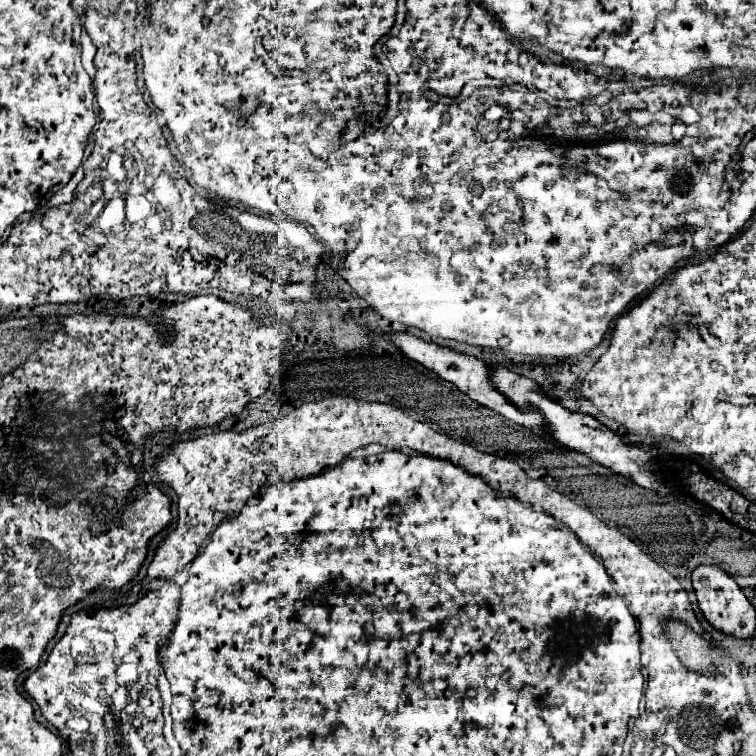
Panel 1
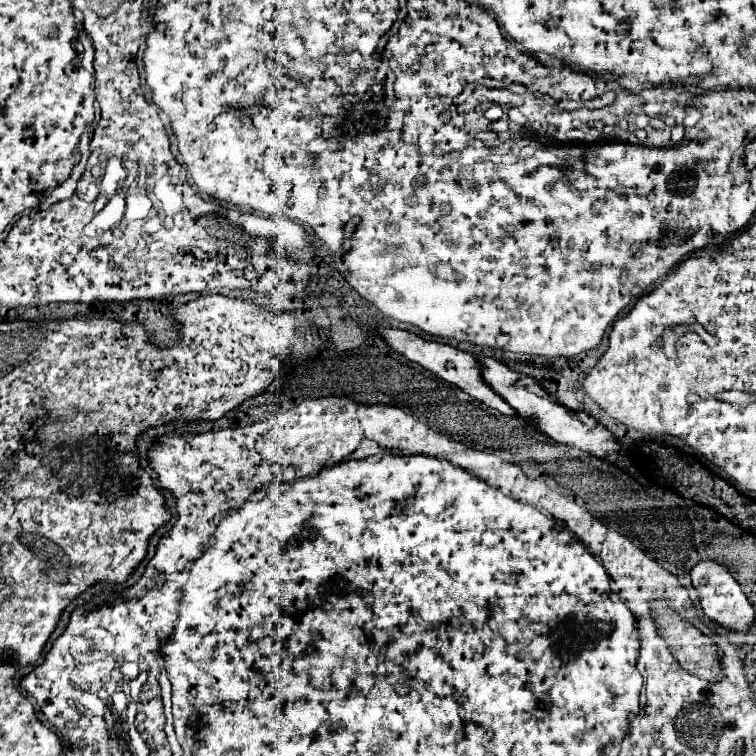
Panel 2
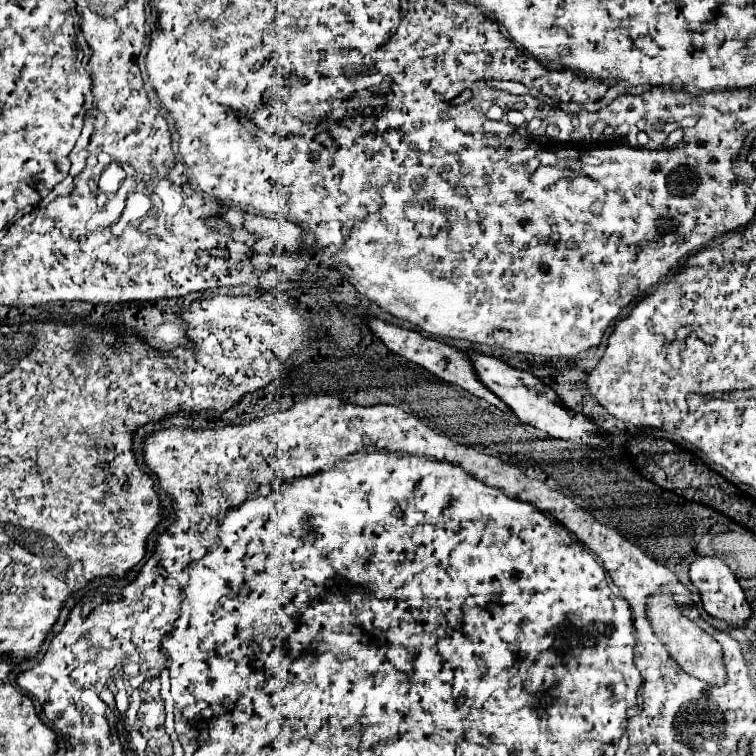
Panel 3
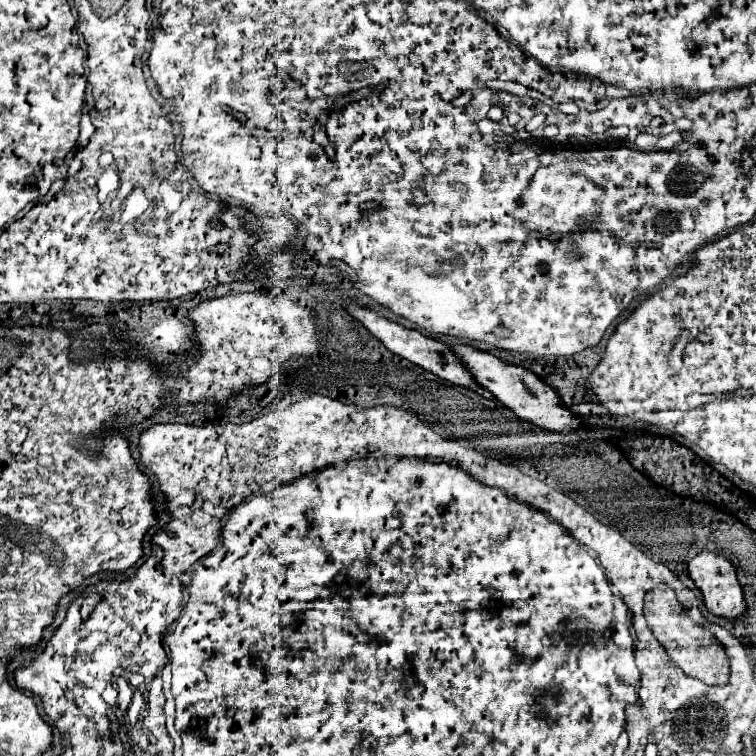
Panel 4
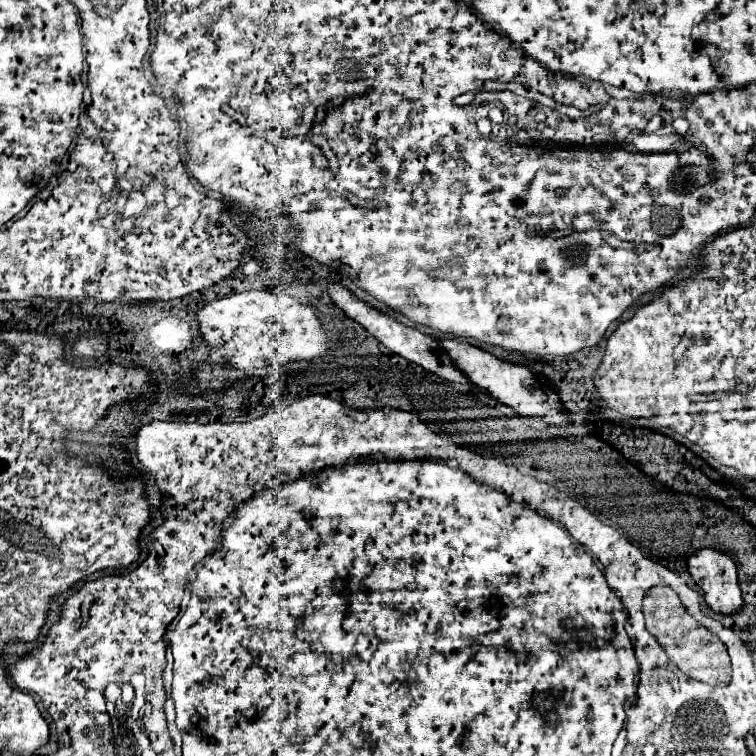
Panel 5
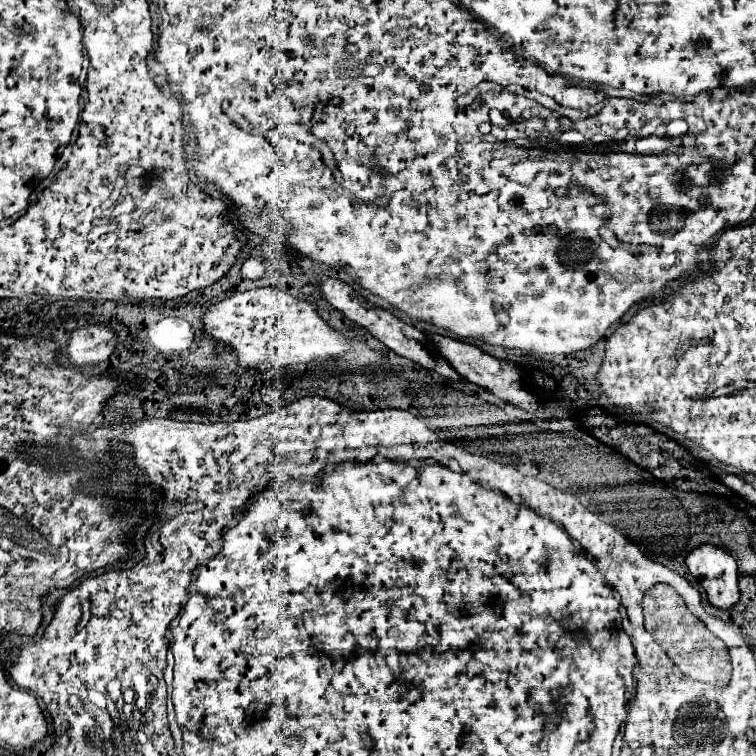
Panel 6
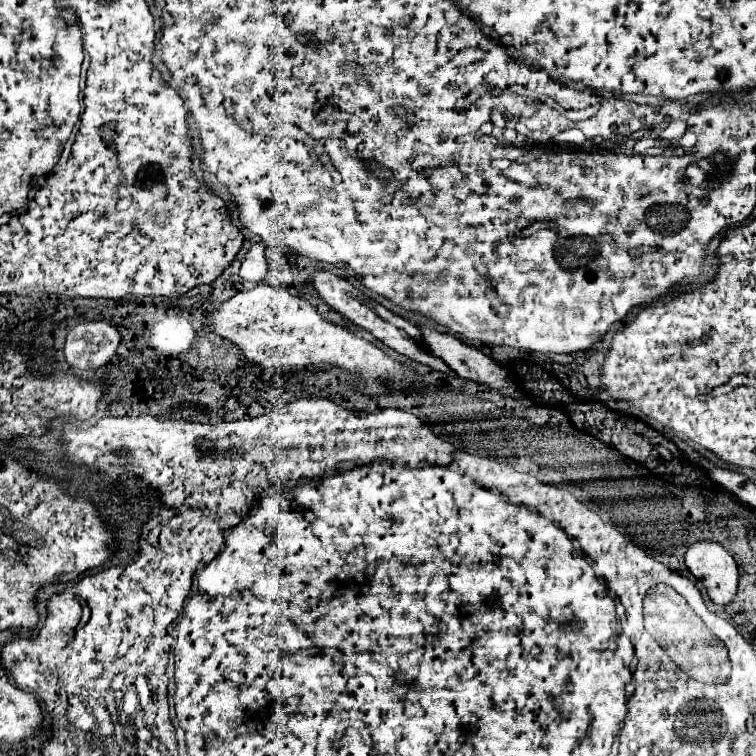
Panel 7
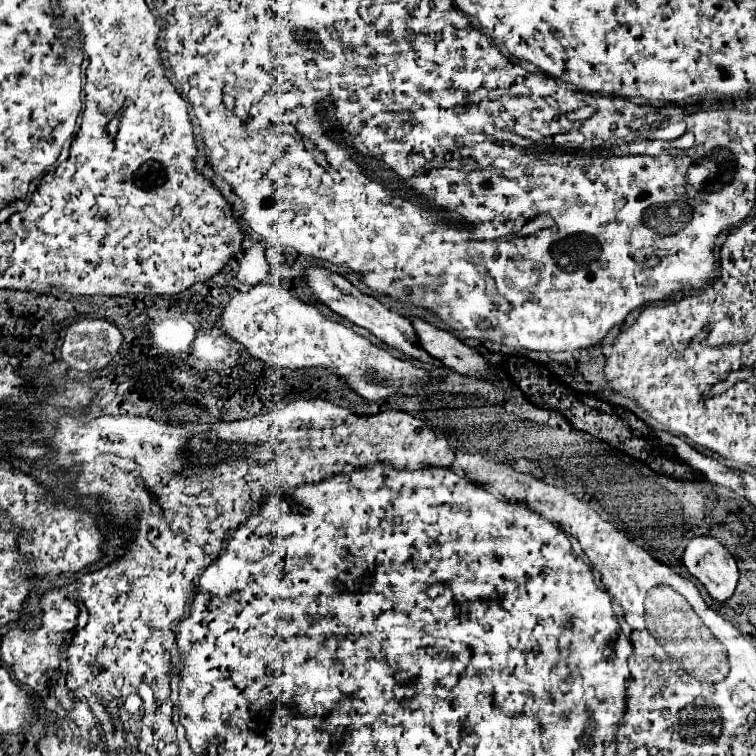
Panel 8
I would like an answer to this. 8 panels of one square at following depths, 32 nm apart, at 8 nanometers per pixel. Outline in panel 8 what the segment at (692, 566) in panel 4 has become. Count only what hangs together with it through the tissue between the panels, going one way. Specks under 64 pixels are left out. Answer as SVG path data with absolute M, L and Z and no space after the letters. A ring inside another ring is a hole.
M694 538L682 558L688 572L698 578L714 602L724 604L736 590L738 566L732 554L714 538Z

